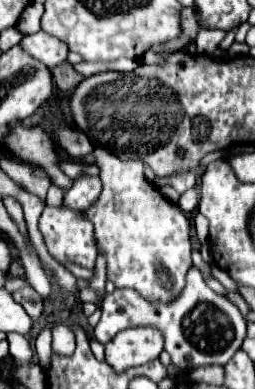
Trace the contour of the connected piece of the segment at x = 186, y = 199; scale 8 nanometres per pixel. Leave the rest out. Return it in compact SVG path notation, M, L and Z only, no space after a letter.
M197 187L185 191L185 193L179 197L179 207L181 207L185 213L193 213L193 211L197 209L197 203L199 203L199 189L197 189Z

